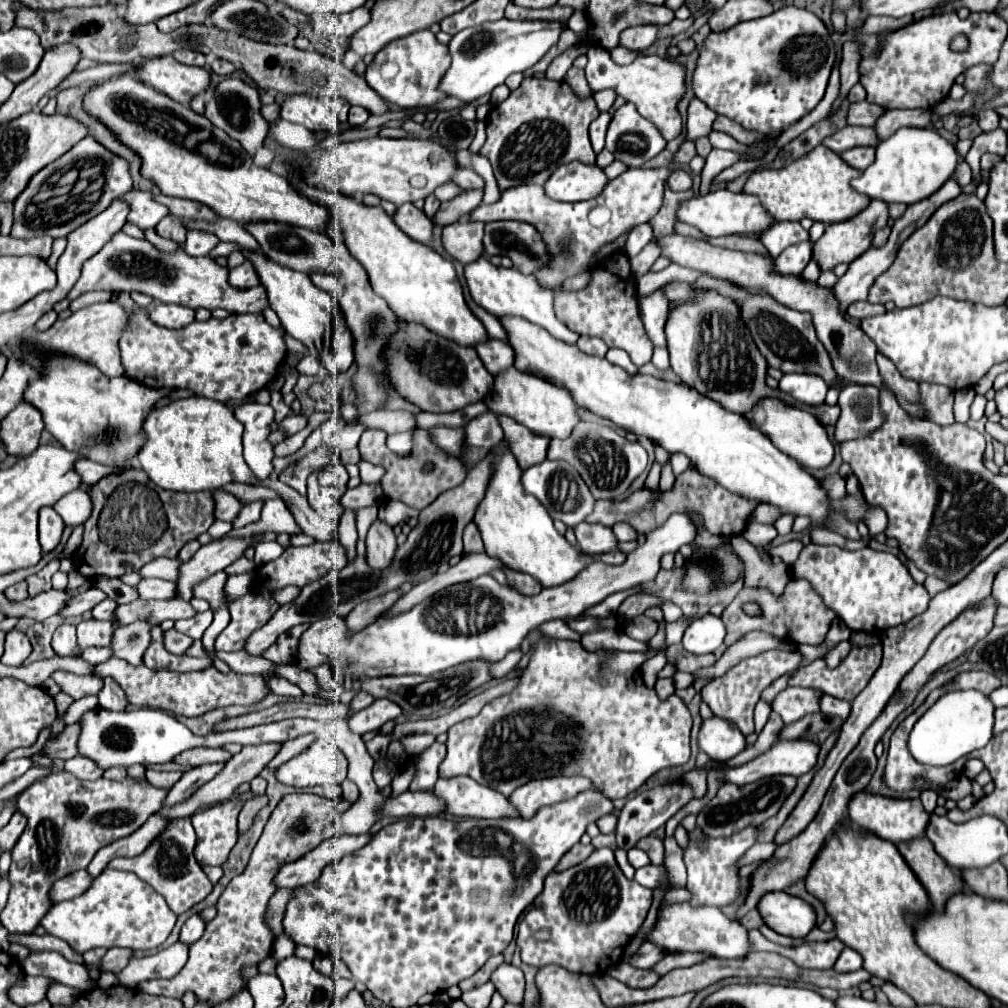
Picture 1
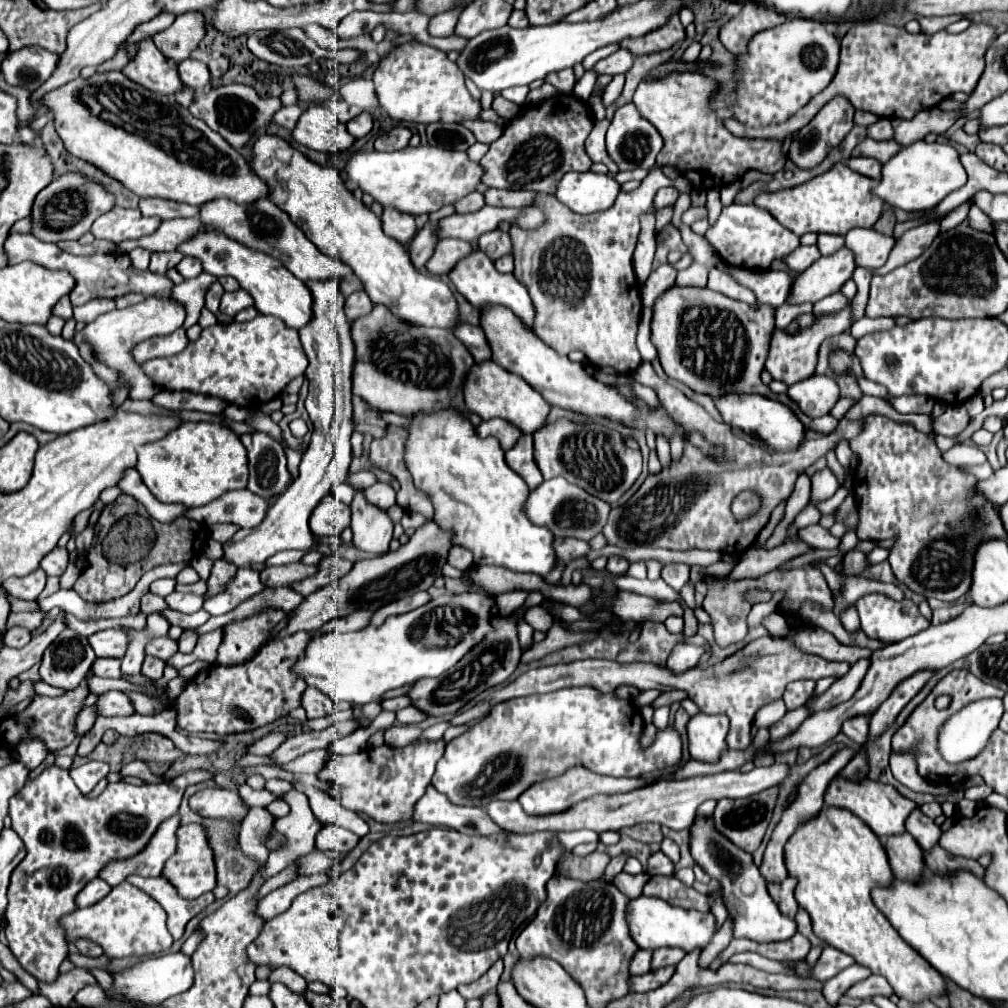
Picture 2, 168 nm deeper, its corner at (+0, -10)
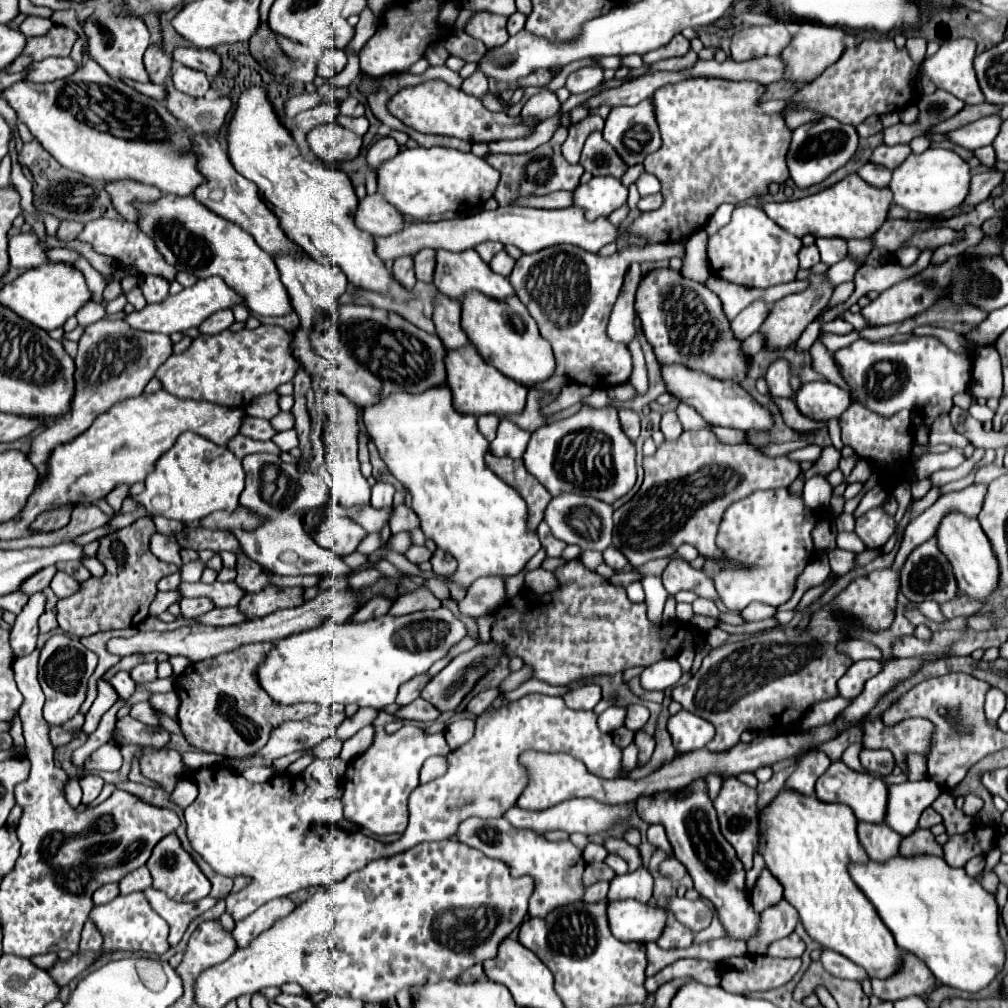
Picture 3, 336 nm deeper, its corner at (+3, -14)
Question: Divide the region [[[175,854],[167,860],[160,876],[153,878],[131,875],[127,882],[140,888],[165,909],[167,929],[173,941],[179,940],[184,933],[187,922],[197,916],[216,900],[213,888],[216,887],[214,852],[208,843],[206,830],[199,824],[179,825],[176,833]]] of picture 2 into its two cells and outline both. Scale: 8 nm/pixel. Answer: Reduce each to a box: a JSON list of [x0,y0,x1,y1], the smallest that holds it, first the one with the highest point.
[[160,824,216,900],[126,875,216,941]]

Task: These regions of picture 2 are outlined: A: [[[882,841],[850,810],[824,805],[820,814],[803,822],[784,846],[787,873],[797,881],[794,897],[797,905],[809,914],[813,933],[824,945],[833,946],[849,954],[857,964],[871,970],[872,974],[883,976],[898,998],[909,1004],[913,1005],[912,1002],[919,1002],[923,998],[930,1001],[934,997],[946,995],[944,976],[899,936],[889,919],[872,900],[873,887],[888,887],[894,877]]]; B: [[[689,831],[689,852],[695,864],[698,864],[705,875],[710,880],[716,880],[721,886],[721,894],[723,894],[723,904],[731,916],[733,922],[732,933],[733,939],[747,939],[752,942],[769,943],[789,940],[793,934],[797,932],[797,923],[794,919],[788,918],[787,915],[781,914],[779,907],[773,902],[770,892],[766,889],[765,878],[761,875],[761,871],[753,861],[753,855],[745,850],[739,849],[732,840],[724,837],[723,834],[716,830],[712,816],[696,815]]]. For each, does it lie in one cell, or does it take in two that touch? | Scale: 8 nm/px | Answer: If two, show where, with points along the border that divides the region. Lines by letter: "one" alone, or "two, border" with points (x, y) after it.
A: one
B: one

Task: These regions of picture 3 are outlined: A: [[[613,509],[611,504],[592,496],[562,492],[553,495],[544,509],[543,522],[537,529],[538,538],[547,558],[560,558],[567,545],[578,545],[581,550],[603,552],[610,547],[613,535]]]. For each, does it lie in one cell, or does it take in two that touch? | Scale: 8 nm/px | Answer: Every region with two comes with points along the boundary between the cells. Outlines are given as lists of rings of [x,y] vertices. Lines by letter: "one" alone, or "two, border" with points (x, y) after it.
A: two, border (544, 520), (548, 529), (566, 545)

